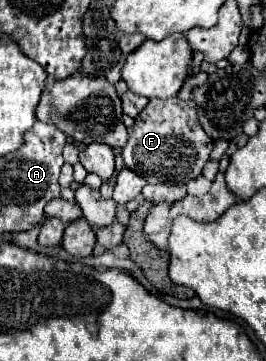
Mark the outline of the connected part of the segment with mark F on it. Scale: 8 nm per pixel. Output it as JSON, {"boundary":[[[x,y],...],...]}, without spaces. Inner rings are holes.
{"boundary":[[[178,96],[168,100],[152,98],[134,120],[128,134],[130,138],[122,148],[122,158],[132,172],[140,174],[150,184],[188,184],[192,178],[202,174],[214,144],[198,124],[196,104],[192,100],[184,102]]]}

